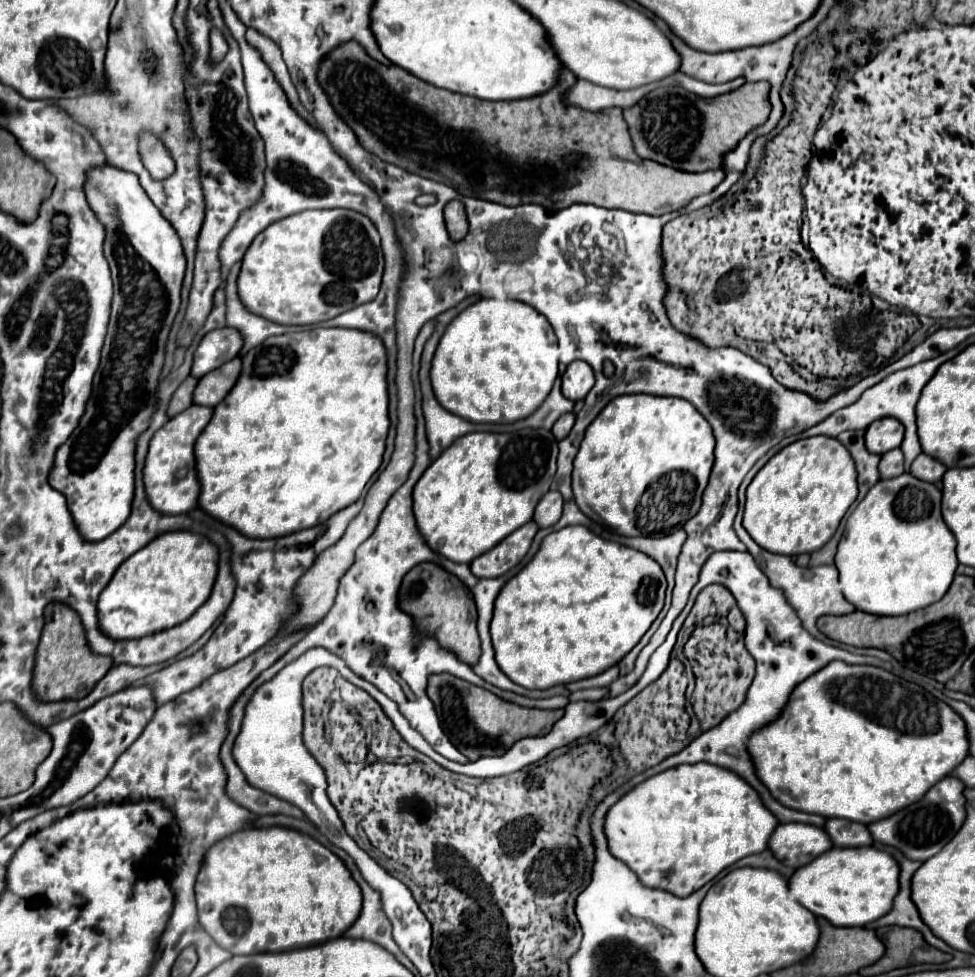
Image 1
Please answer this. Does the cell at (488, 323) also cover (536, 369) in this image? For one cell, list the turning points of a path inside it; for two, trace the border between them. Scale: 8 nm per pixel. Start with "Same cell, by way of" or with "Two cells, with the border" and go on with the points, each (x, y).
Same cell, by way of (530, 362)

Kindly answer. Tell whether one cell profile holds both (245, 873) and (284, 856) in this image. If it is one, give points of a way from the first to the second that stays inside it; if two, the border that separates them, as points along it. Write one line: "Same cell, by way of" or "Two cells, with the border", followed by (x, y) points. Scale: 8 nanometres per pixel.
Same cell, by way of (244, 871), (251, 864)

